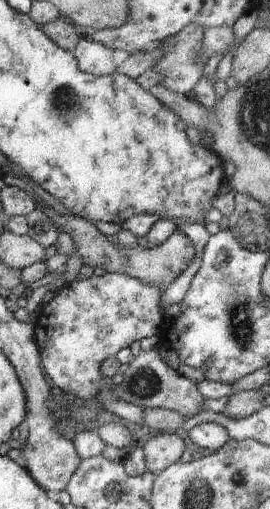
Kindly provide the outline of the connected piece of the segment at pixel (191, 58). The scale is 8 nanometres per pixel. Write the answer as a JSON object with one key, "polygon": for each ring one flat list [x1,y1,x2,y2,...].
{"polygon":[[200,24,186,26,178,35,161,43,166,50,164,59,153,69,164,74,163,86,192,98,195,86,201,80,203,65,198,62,204,29]]}

